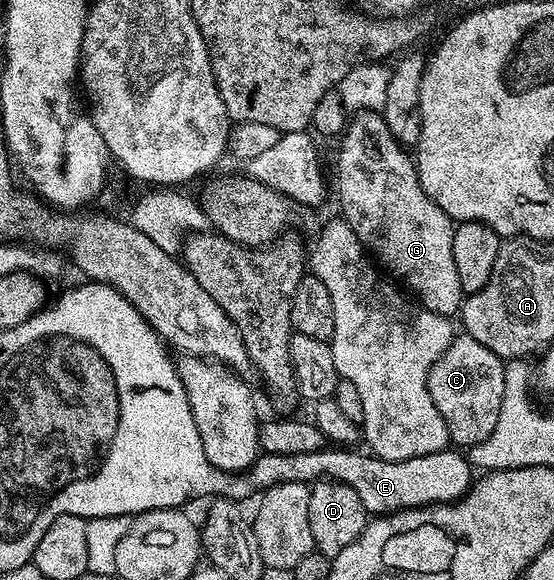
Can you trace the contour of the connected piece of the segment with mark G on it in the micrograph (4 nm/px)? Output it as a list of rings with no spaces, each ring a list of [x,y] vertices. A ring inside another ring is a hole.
[[[379,112],[356,113],[341,135],[342,142],[343,151],[339,154],[339,206],[343,209],[343,221],[353,228],[353,232],[357,232],[357,240],[361,240],[364,250],[374,255],[377,262],[379,257],[379,266],[392,279],[400,278],[412,290],[410,293],[424,310],[448,316],[458,315],[465,295],[457,276],[457,264],[453,264],[455,226],[453,219],[441,212],[429,196],[425,196],[415,170],[414,157],[399,145]]]

